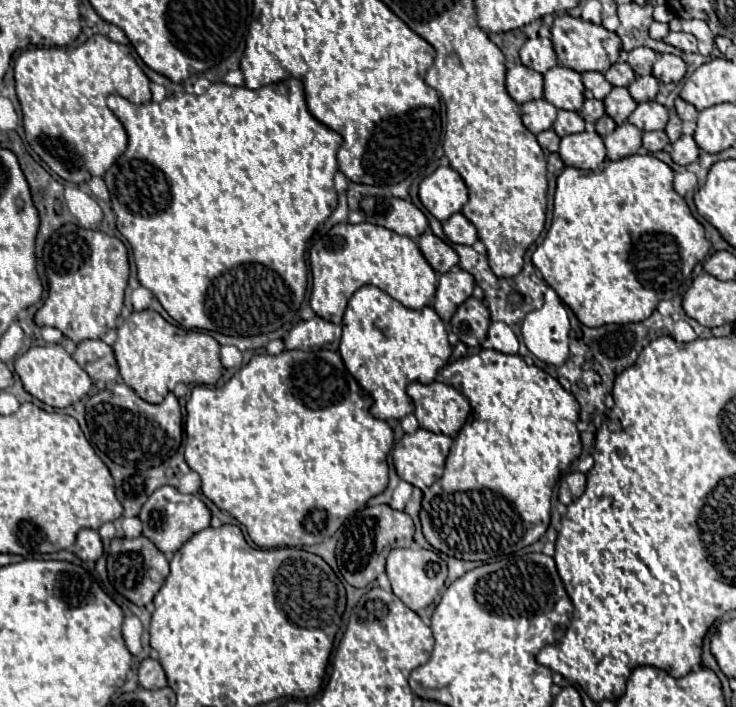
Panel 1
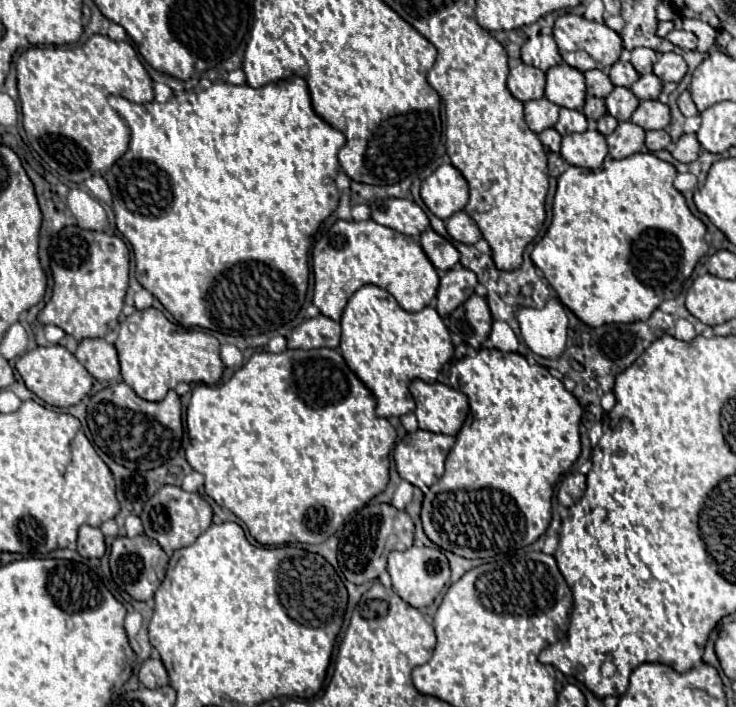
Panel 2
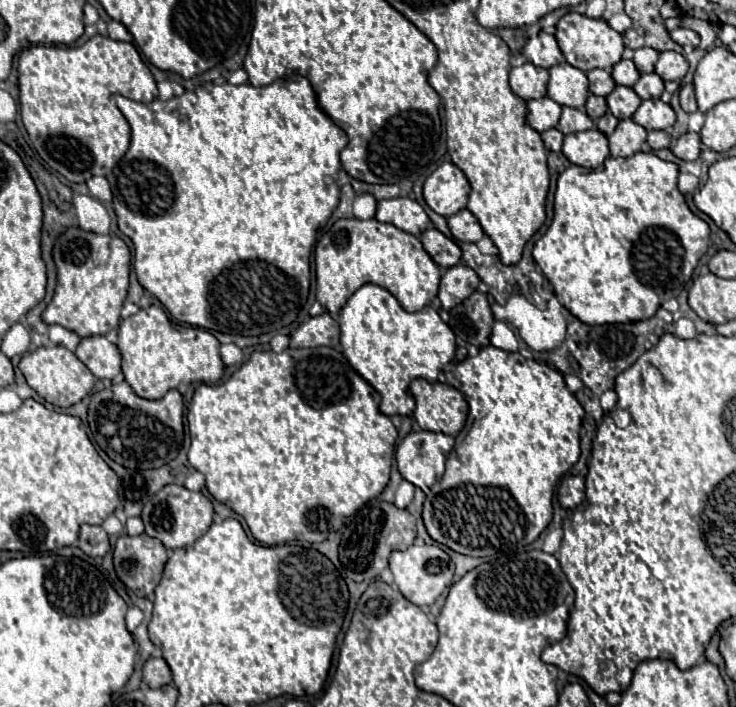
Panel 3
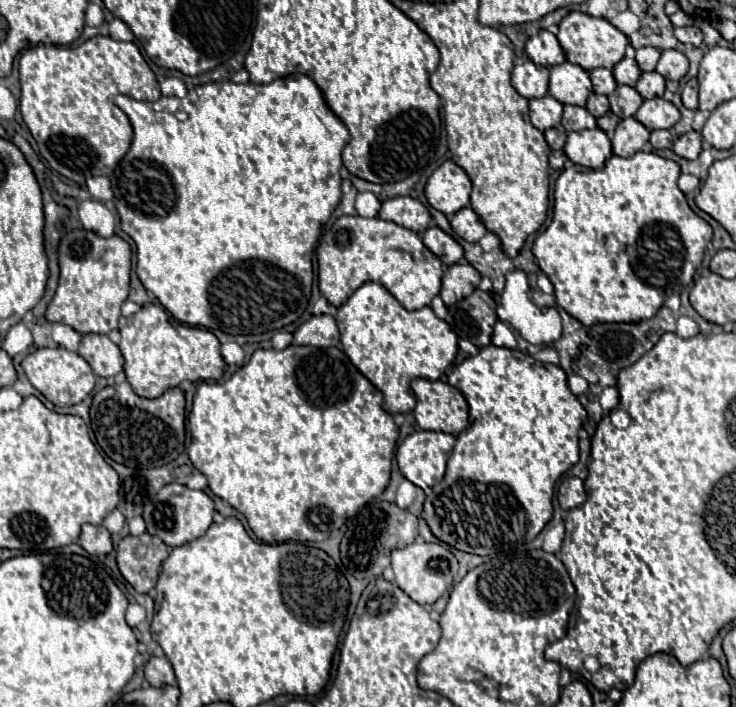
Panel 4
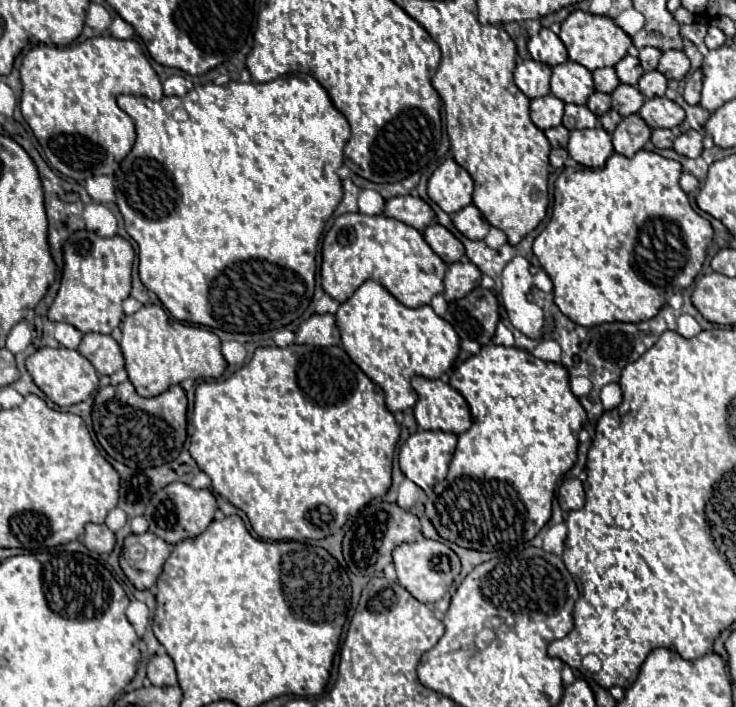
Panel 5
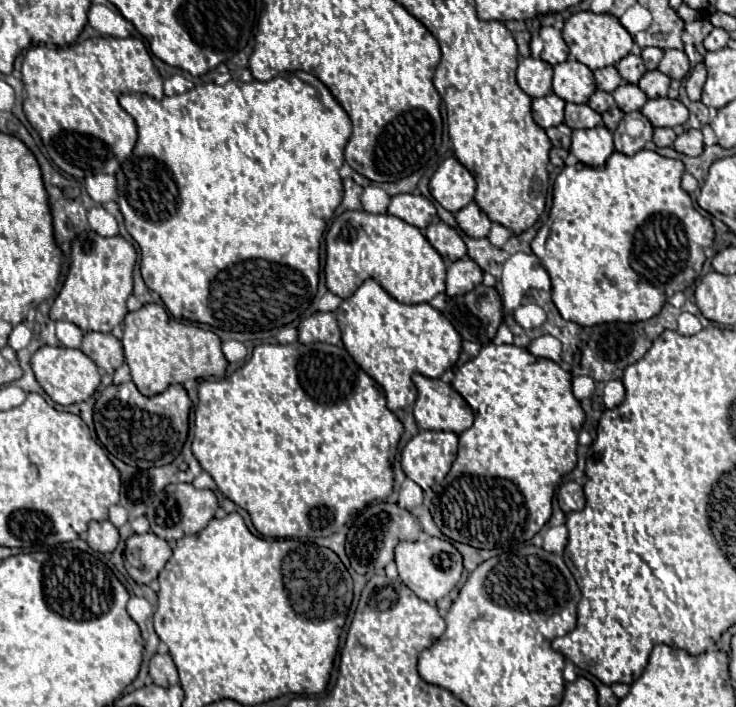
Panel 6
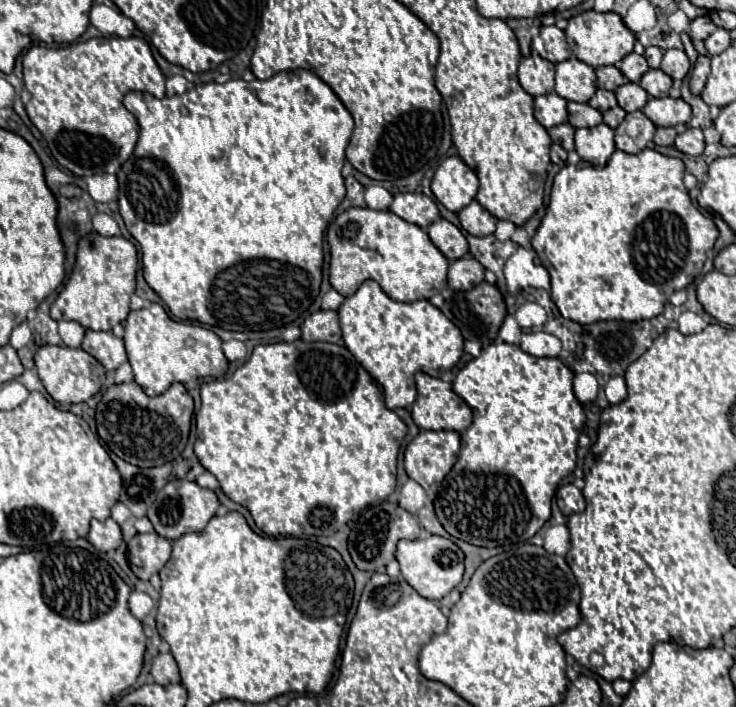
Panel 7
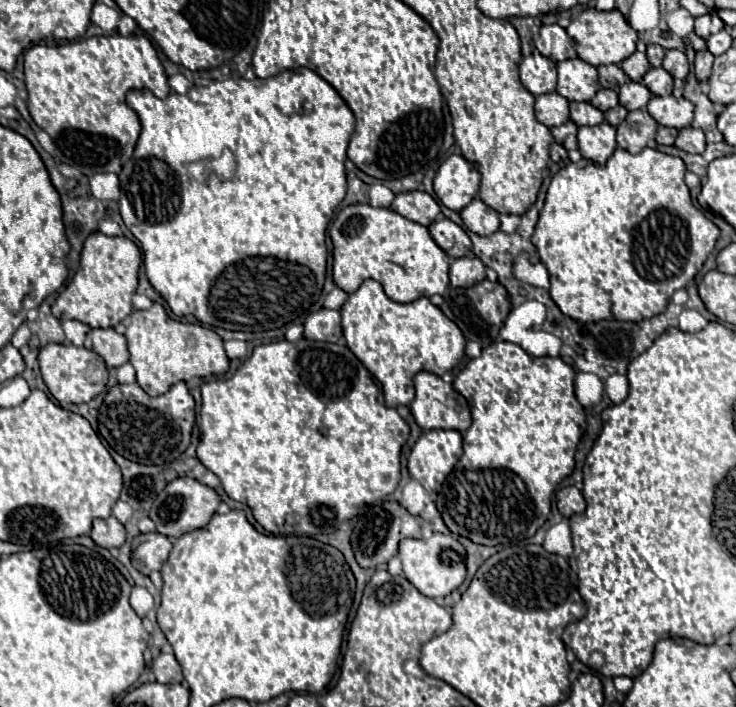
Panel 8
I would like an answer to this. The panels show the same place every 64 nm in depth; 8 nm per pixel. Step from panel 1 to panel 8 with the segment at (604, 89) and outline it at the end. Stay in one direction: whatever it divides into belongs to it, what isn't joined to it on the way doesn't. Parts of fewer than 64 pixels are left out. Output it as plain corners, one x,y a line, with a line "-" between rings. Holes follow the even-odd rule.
608,64
608,66
600,66
598,68
598,74
600,74
600,84
602,88
612,88
612,90
618,90
622,84
628,82
628,76
624,74
624,70
616,64

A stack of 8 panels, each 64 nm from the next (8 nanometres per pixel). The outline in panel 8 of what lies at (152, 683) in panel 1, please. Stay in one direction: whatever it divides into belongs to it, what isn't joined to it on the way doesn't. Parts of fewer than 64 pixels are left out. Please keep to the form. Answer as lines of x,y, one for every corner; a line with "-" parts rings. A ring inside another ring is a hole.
160,654
152,662
152,672
158,682
162,684
180,684
184,680
180,664
174,654

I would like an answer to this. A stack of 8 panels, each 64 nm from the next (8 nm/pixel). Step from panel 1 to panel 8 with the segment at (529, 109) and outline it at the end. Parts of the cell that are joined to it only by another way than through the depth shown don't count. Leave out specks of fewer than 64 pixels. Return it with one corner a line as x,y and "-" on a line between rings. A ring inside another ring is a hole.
558,92
538,96
536,98
536,118
548,128
566,124
570,120
568,100
562,98

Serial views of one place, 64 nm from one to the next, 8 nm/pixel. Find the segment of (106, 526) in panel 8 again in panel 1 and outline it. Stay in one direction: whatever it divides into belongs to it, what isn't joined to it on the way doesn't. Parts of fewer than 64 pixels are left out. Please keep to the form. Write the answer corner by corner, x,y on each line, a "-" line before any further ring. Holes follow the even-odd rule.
82,528
78,532
76,544
74,544
74,554
78,558
82,558
82,560
98,560
104,554
104,548
102,548
102,540
100,540
98,530

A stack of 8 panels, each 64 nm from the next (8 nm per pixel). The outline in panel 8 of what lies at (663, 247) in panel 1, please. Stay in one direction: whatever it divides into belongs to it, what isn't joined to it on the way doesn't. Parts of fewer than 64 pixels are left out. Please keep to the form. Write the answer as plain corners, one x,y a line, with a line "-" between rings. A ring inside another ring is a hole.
616,148
604,166
572,162
556,172
548,186
532,244
550,272
550,296
566,316
576,322
600,322
606,318
640,322
662,314
672,294
698,274
714,250
720,230
692,204
684,174
682,158
654,148
644,148
638,154

